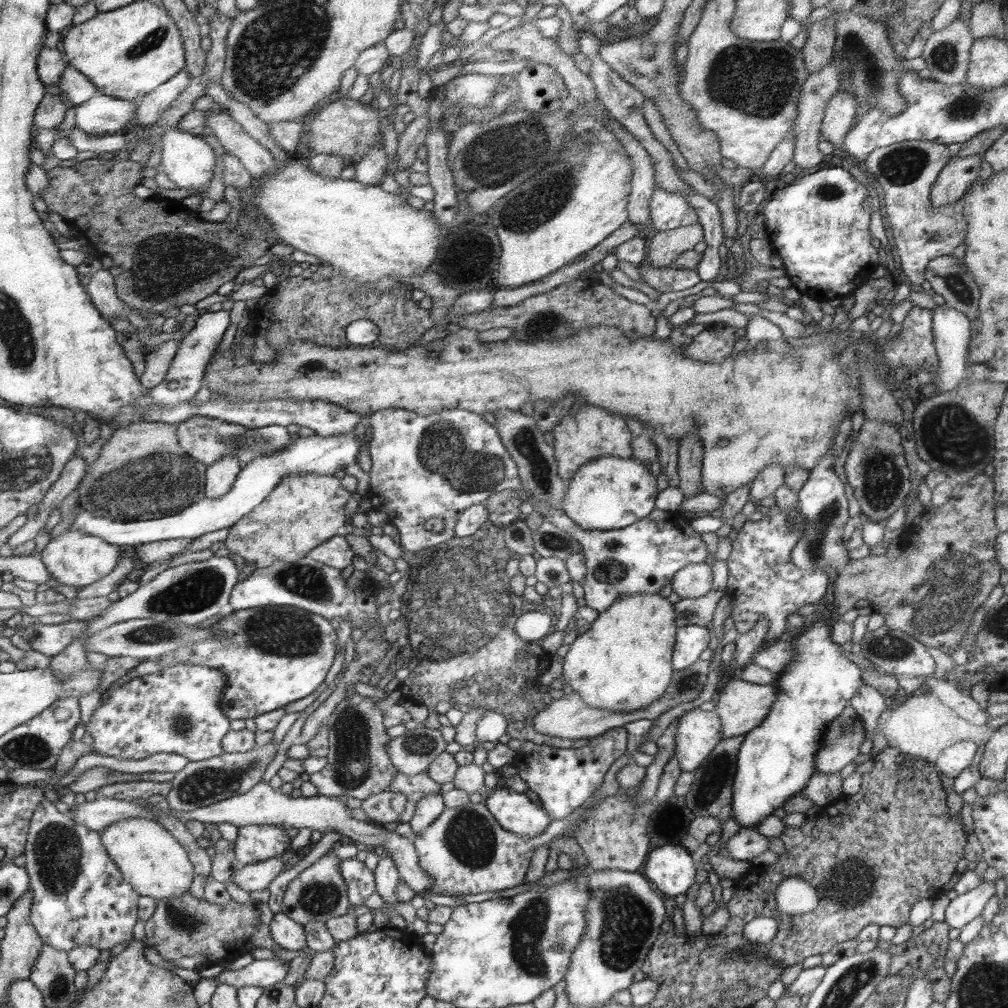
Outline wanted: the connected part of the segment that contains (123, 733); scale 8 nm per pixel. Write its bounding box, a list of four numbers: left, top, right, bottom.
[85,664,231,762]

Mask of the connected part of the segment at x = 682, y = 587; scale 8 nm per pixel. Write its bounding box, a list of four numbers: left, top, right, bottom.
[672,563,712,598]

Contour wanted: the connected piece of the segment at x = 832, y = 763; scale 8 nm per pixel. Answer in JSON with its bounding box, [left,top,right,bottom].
[816,705,866,776]

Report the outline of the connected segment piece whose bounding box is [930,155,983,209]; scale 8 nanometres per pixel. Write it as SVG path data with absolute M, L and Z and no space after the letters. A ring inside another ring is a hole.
M982 155L952 158L932 186L930 200L935 208L960 201L969 187L980 178Z

